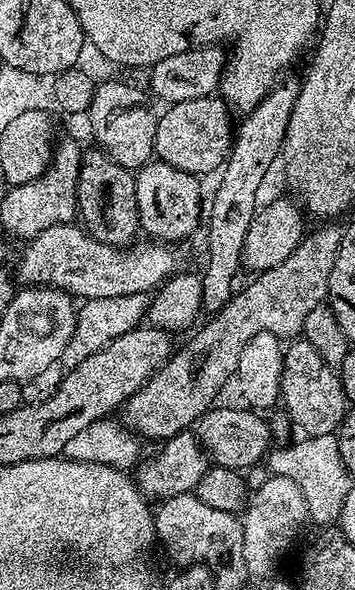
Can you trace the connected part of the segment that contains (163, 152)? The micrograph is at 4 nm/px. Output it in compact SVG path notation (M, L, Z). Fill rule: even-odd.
M213 95L202 99L186 99L186 103L169 105L156 119L155 156L178 171L197 175L215 174L228 160L234 140L233 110L227 101Z

